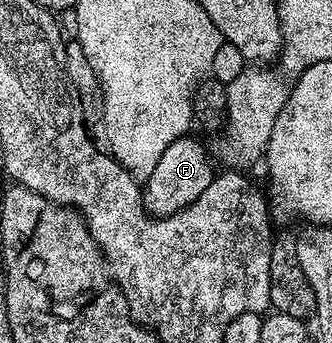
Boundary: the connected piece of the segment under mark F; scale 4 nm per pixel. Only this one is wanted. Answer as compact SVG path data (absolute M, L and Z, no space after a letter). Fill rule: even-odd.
M187 133L172 141L172 145L164 149L156 169L152 169L150 176L141 184L144 209L156 219L180 213L180 209L192 205L192 201L196 201L196 197L200 197L200 193L212 185L216 168L210 164L210 155L206 152L205 145L192 136L193 134Z

